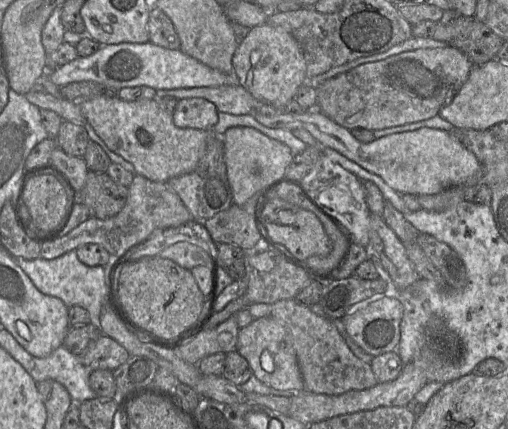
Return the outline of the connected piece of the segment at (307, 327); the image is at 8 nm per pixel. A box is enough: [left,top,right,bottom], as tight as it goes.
[270,299,378,395]

